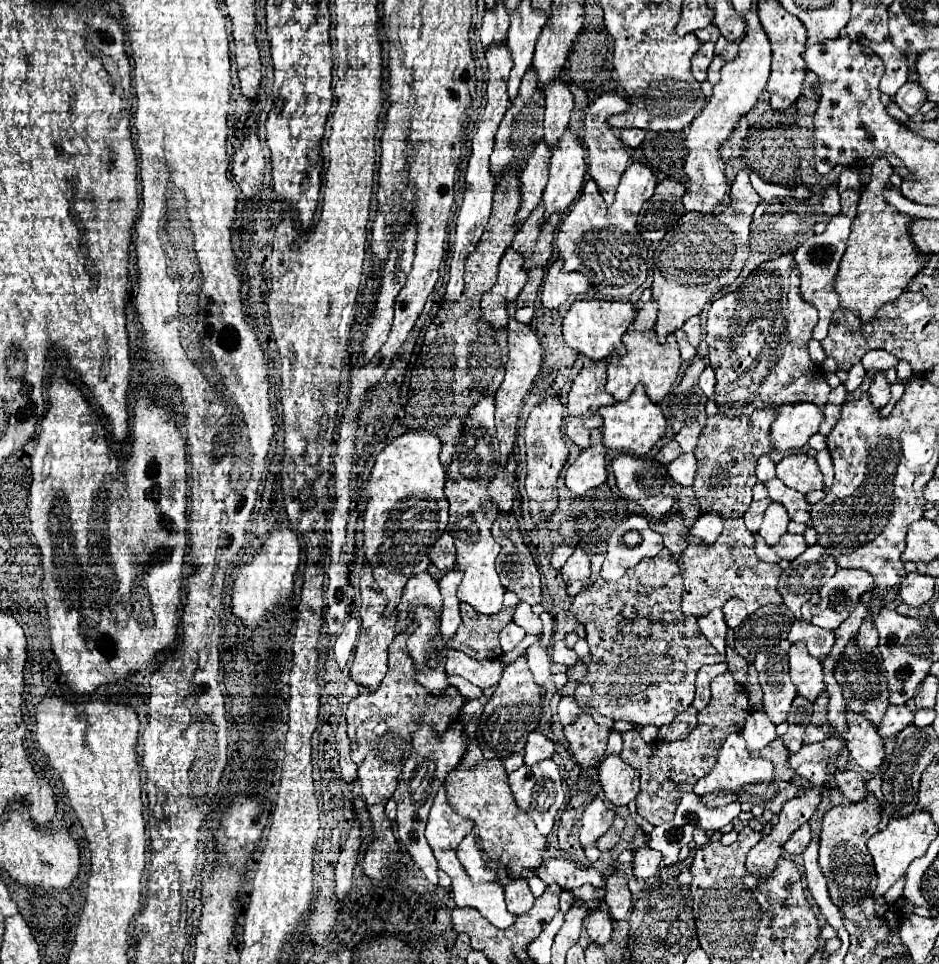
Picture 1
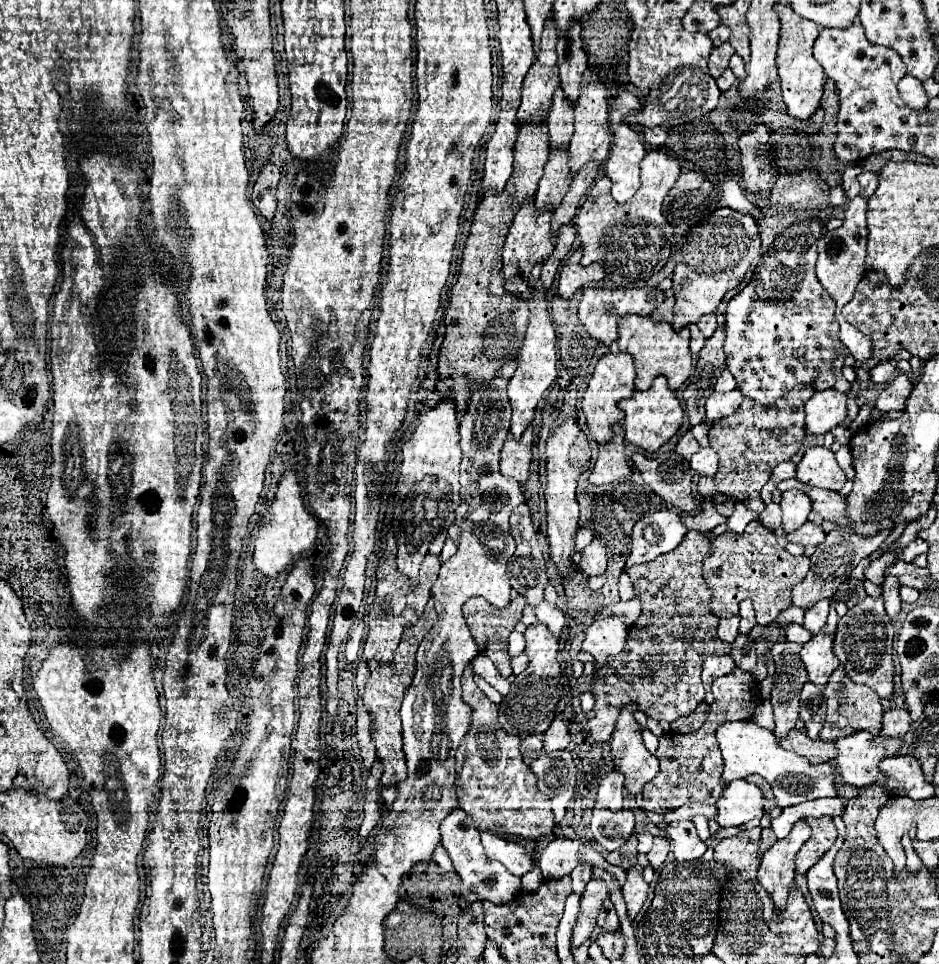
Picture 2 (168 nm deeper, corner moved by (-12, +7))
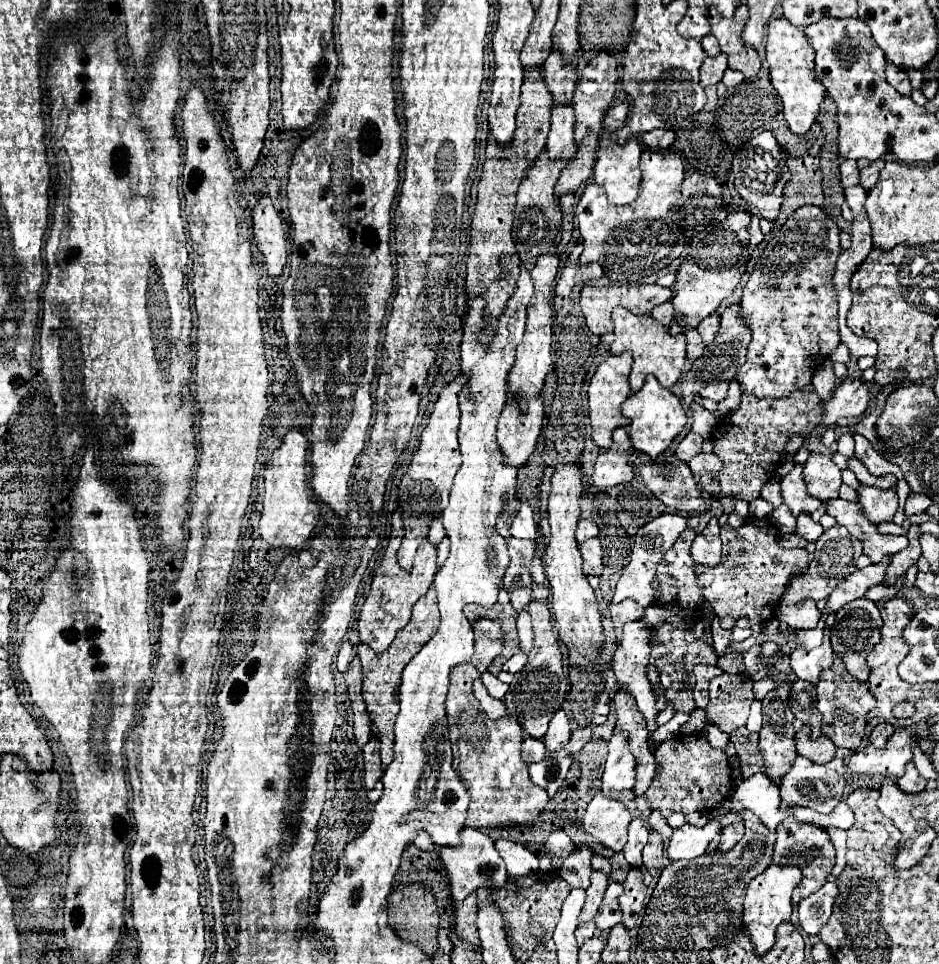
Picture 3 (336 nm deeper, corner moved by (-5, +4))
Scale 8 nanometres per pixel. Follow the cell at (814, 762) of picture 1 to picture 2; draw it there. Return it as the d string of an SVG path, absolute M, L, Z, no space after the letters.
M855 732L851 736L835 740L839 766L839 776L843 782L853 786L869 786L881 778L879 762L891 756L897 756L903 738L873 738L869 732Z

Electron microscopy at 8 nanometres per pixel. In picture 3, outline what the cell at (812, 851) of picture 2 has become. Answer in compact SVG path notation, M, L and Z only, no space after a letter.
M786 817L780 825L780 829L776 831L774 861L780 863L788 855L802 869L802 881L794 889L794 903L798 903L800 899L808 897L812 891L818 891L822 887L822 883L826 883L826 875L832 871L832 867L836 863L836 851L834 851L834 845L832 845L832 841L824 829L820 829L816 825L800 823L794 817Z

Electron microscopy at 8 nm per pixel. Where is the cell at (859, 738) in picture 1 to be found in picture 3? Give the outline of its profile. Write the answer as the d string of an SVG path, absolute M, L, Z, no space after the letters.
M834 659L834 665L820 677L816 685L816 695L818 695L818 711L822 713L822 733L836 747L858 749L864 735L868 733L866 715L876 705L874 697L870 695L870 687L866 683L856 683L856 679L848 675L844 663L840 659Z

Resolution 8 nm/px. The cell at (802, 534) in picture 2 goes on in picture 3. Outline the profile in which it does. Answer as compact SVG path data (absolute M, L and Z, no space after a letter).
M800 515L798 519L796 519L798 523L796 523L796 535L800 535L802 539L806 539L806 541L818 541L818 537L822 535L822 525L820 523L814 523L812 519L810 519L810 515Z

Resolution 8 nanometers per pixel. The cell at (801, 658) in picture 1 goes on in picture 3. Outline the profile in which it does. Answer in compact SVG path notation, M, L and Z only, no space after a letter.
M824 627L824 641L820 647L808 651L796 647L790 655L790 667L798 675L798 679L808 683L818 683L820 673L832 667L832 647L830 647L830 629Z

